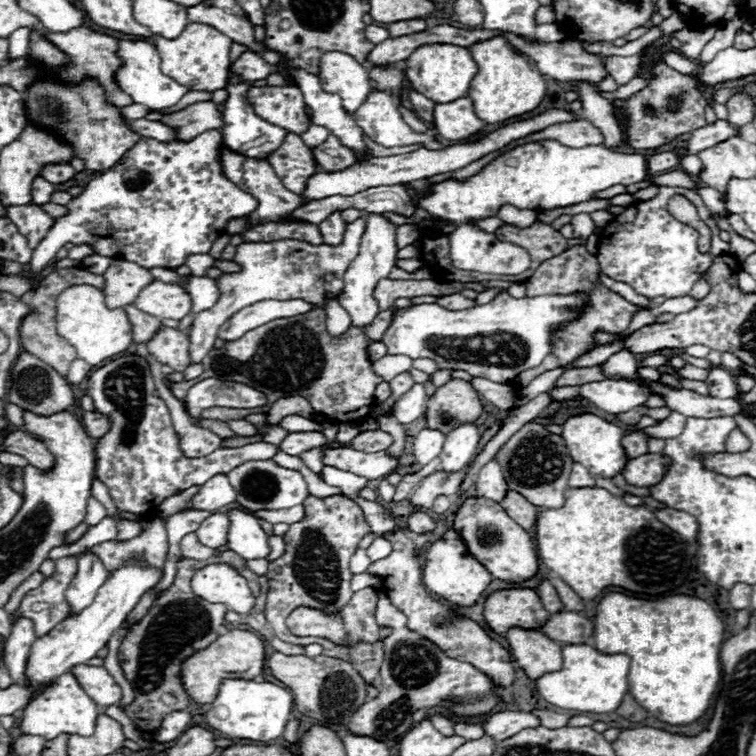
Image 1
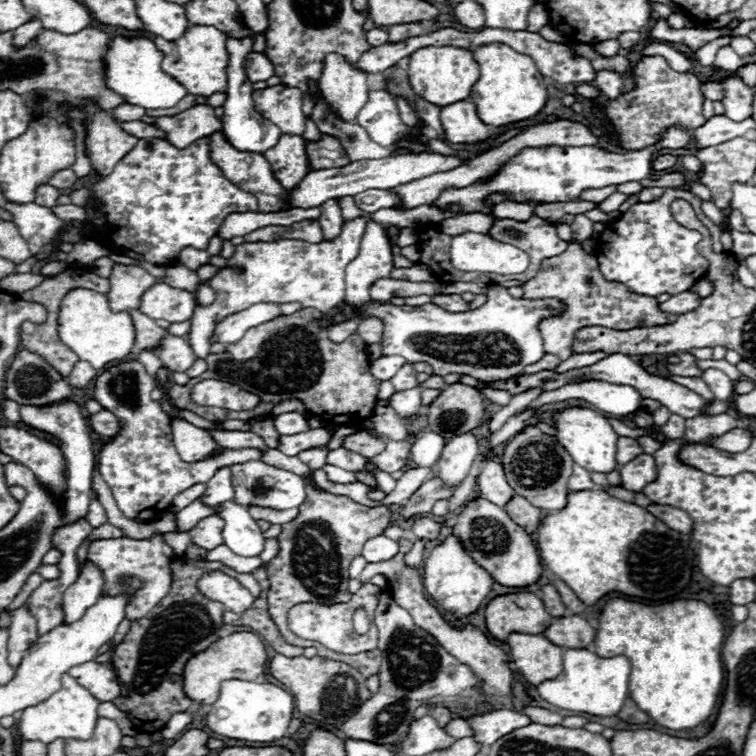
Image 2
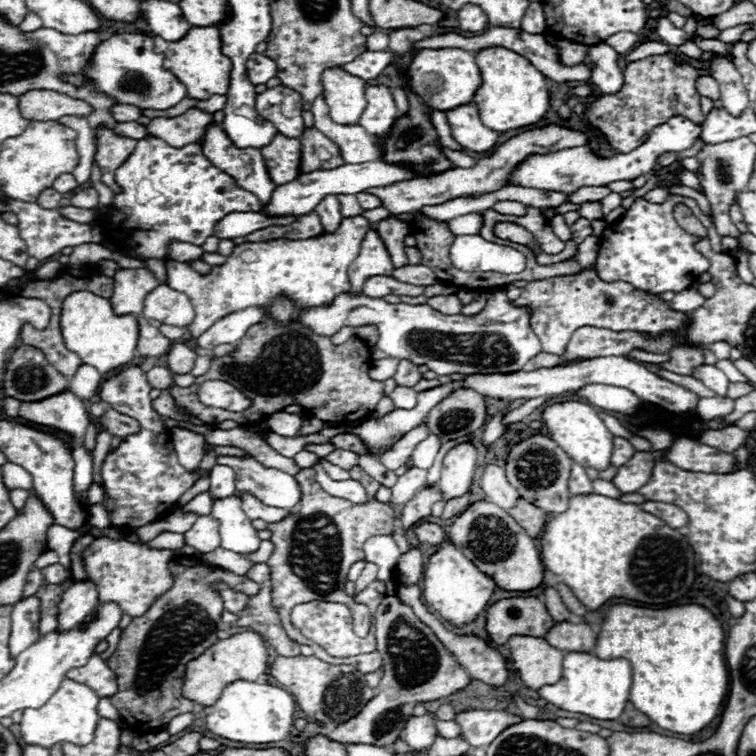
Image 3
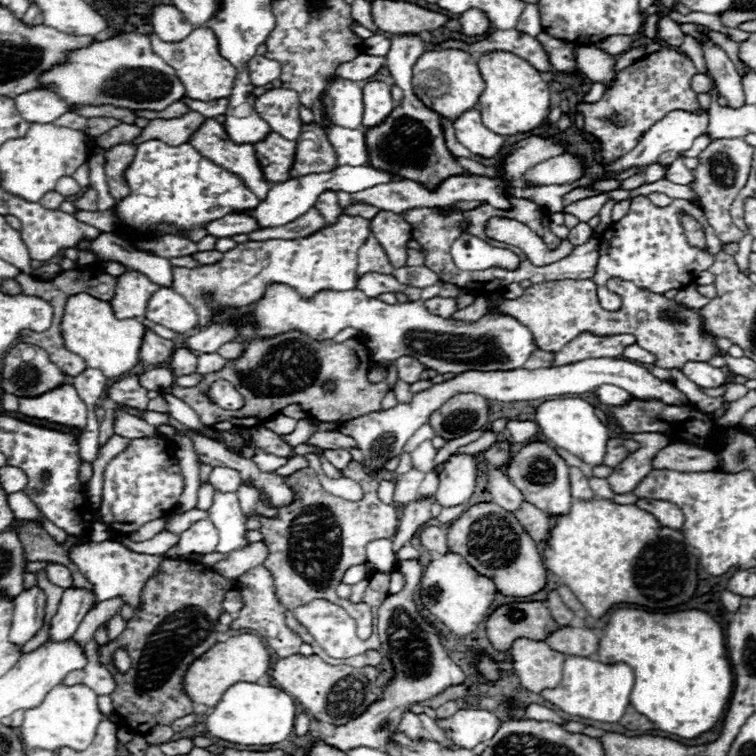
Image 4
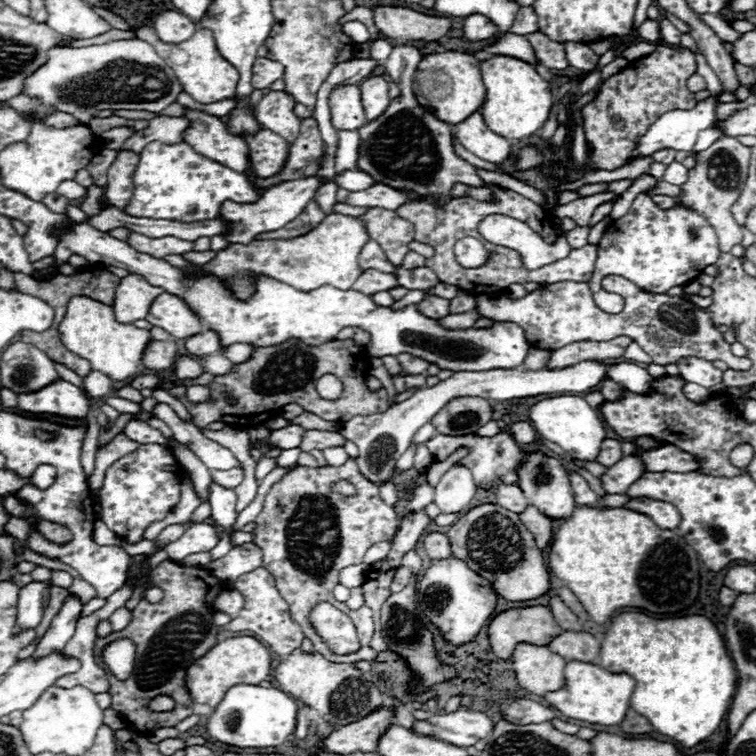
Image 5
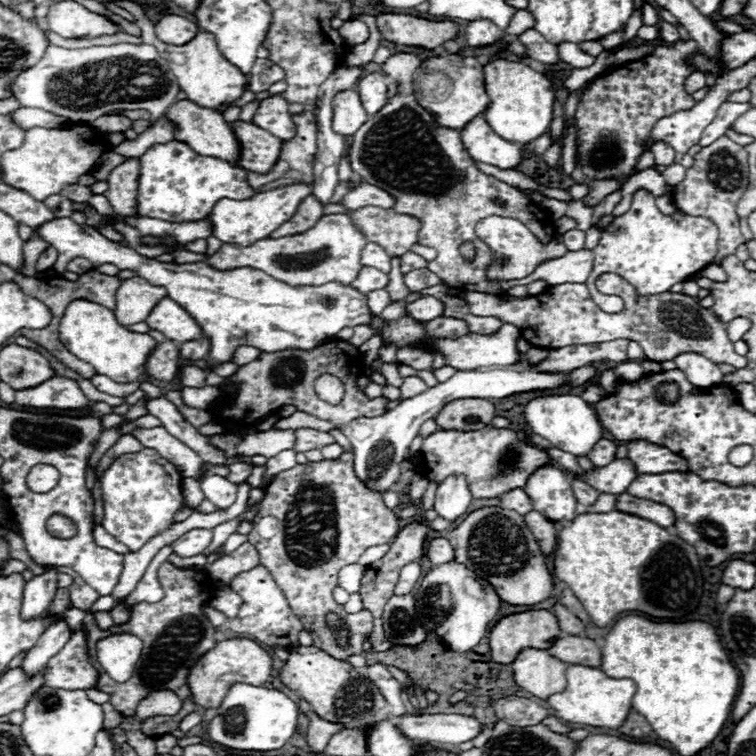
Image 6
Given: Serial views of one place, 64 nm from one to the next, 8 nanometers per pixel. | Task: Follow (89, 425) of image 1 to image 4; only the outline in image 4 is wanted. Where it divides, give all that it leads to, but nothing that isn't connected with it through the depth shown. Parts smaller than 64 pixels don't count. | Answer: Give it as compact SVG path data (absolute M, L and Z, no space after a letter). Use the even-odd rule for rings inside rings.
M116 410L116 418L114 418L114 434L124 436L124 438L140 438L140 436L152 436L156 434L156 428L146 424L144 420L126 414L122 410Z

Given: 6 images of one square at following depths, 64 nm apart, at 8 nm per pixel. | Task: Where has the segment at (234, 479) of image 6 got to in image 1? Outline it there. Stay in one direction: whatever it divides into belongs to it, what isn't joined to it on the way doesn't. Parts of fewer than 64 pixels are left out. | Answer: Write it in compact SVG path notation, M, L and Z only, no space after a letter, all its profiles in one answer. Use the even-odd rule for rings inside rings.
M214 476L212 480L208 480L206 484L200 486L198 494L194 494L190 498L186 508L216 512L218 508L224 508L224 506L232 504L234 500L236 500L236 492L230 486L228 478L226 476Z

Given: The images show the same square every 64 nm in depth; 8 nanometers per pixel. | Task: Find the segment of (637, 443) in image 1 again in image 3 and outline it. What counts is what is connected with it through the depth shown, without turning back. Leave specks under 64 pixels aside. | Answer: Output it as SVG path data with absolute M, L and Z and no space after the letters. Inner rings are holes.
M614 438L614 450L612 450L612 466L624 466L634 456L634 446L626 438Z

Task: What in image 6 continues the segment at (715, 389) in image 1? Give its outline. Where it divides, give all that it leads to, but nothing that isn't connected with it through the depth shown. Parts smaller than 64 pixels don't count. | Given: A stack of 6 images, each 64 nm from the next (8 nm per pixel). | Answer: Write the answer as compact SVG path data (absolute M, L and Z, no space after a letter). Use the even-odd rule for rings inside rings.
M692 352L676 356L676 368L686 374L690 384L700 386L700 388L716 386L724 378L724 374L720 372L718 364L710 362L708 358L700 356L700 354L692 354Z

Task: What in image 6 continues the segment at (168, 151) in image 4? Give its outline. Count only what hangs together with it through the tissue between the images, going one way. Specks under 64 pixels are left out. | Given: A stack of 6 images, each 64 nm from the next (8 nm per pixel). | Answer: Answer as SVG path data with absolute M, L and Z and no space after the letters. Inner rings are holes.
M172 140L166 144L150 146L140 156L140 178L136 210L138 216L172 220L172 222L194 222L210 216L214 204L222 198L246 200L252 198L252 190L246 182L246 170L230 166L224 160L200 156L188 144Z

